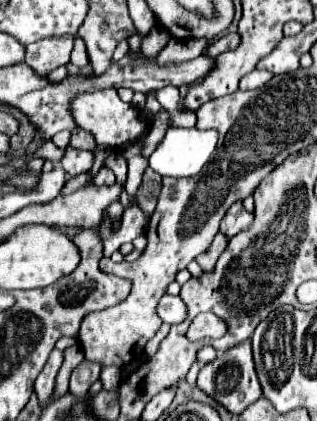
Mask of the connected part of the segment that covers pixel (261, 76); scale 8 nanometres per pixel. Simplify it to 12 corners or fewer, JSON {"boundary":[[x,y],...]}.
{"boundary":[[254,70],[240,80],[240,90],[264,86],[274,74]]}

